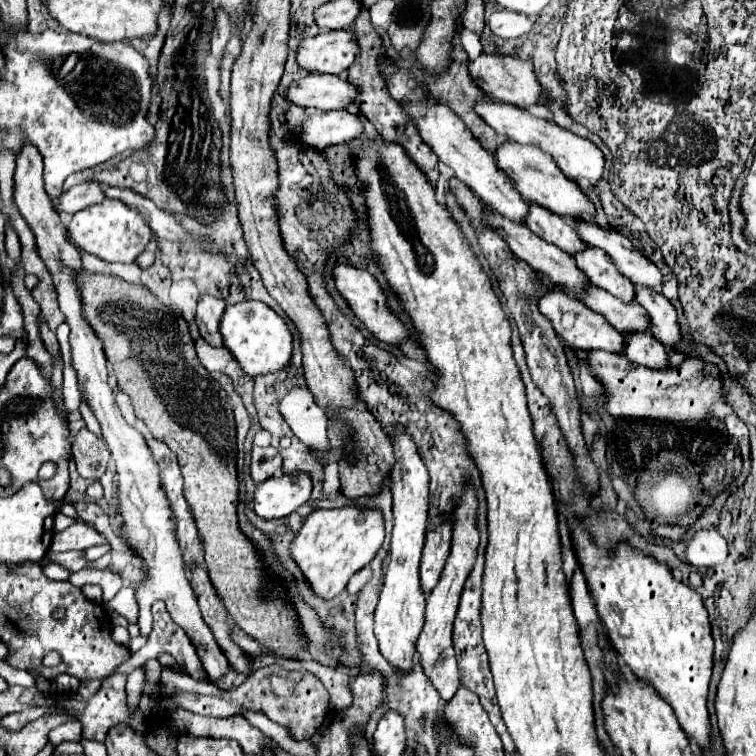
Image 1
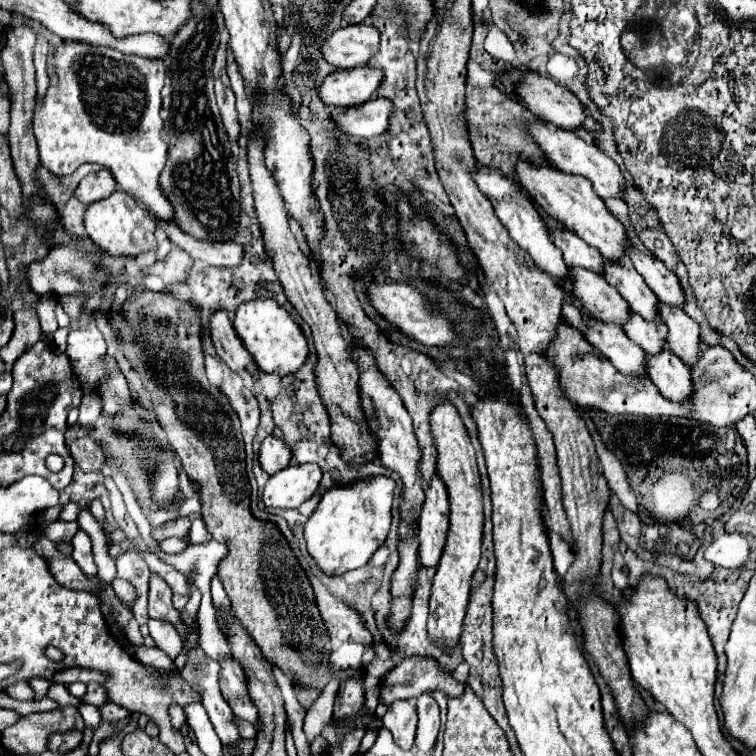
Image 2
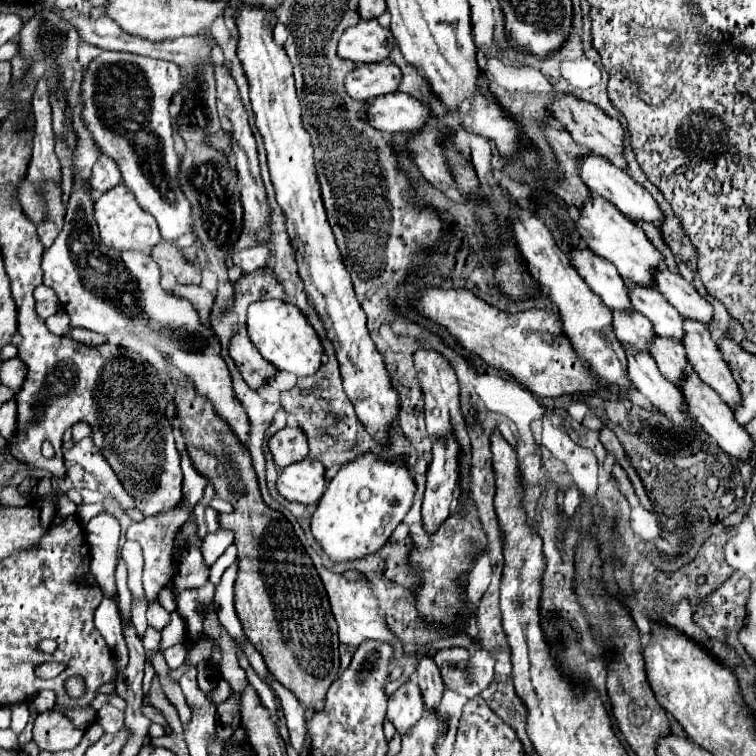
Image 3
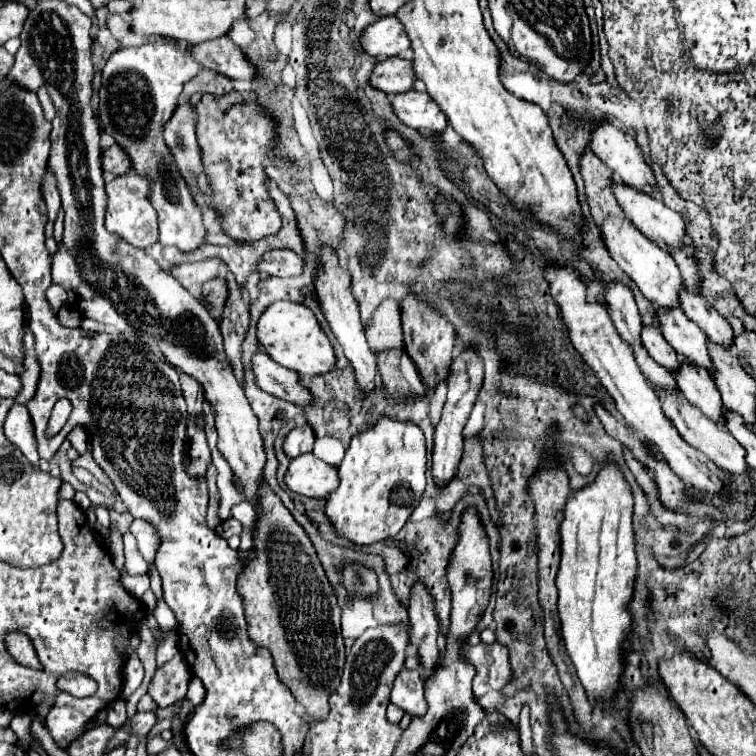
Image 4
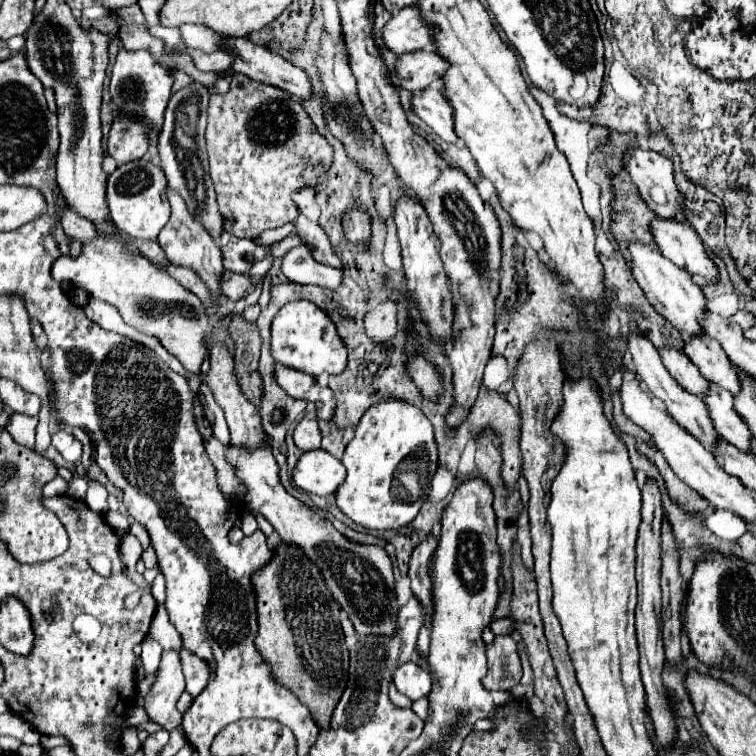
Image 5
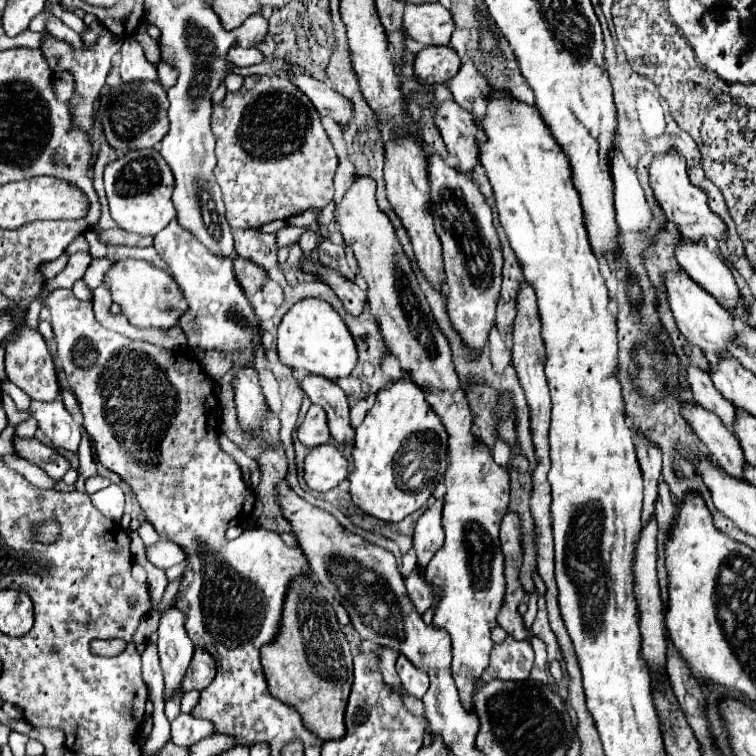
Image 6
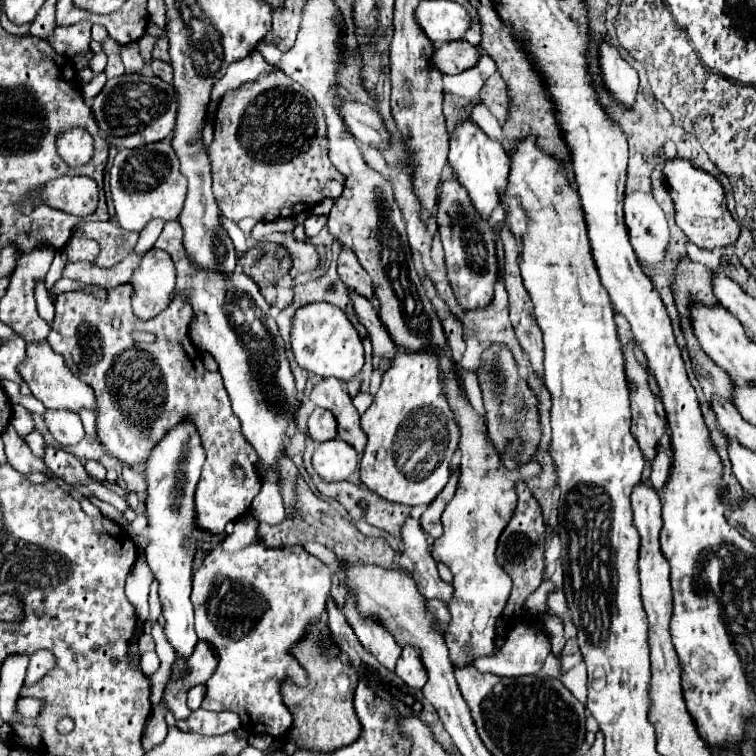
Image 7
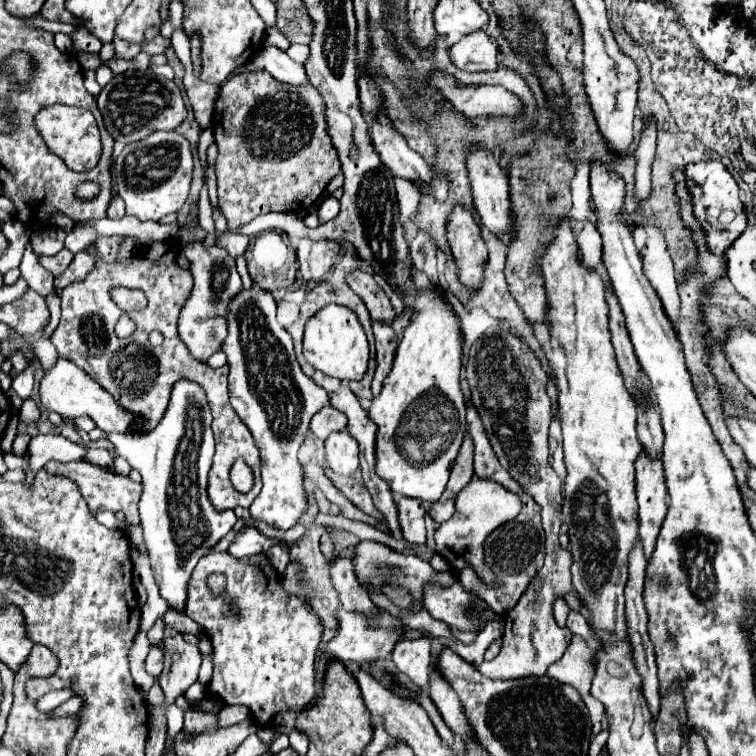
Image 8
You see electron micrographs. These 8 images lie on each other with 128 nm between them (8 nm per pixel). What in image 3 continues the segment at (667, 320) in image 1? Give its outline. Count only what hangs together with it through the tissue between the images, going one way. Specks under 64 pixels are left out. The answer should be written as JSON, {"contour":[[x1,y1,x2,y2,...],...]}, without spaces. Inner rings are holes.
{"contour":[[692,320,684,322,686,338,684,348,688,352,688,362,692,364,694,372,706,382,710,388,718,392,718,396,732,408,742,404,742,392,738,382,734,380,730,366,726,364,718,344,710,338,708,328,704,324,696,324]]}

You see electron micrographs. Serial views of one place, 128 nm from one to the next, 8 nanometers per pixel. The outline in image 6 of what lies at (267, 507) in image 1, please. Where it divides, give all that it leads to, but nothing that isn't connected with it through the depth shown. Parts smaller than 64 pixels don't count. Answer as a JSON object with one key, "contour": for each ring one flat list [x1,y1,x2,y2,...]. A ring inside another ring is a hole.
{"contour":[[320,444,312,448,304,462,304,478,316,492,336,488,348,476,348,460,334,444]]}

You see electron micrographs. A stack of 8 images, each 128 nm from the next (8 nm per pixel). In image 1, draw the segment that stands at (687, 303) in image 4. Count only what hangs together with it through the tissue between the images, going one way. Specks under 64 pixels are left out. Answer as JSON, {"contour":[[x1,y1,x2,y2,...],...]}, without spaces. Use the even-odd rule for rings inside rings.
{"contour":[[578,224,580,238,596,248,604,248,612,260,616,260,616,266,624,276,628,276,634,284,656,288,656,292,662,292,664,276,652,260,648,260,632,242,622,236,620,232,608,232,596,224]]}

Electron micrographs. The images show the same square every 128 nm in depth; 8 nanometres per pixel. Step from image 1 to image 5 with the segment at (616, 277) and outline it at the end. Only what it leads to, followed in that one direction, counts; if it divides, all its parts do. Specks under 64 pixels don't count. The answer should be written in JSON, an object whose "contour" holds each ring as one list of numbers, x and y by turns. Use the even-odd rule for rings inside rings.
{"contour":[[700,336,700,340,686,342,684,354,698,366,700,374,708,382,730,390,734,396,740,394,742,382,738,376,738,368,730,362,730,358,720,348,720,344,716,344,716,340,712,340,710,336]]}

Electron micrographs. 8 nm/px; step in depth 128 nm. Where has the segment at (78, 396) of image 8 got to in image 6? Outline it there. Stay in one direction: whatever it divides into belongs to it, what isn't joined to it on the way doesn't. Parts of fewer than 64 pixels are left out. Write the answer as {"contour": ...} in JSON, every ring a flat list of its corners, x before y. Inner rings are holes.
{"contour":[[24,316,16,318,16,330,20,330,20,336,16,342,10,342,6,346,6,376,24,392,28,392,34,400,54,402,60,396,60,382,56,376,52,354,42,334,38,330,22,330,22,324,24,324]]}

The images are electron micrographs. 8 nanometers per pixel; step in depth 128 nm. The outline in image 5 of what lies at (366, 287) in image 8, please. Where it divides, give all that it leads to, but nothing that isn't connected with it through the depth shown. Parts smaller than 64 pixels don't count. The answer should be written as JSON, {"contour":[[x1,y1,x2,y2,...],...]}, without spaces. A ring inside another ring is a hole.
{"contour":[[298,216,294,224,296,224,296,232,300,234,302,242,308,244,308,248,312,248,312,256,318,262,342,270,342,260,338,252,330,246,330,238,326,236,324,228,318,222,310,222,306,216]]}

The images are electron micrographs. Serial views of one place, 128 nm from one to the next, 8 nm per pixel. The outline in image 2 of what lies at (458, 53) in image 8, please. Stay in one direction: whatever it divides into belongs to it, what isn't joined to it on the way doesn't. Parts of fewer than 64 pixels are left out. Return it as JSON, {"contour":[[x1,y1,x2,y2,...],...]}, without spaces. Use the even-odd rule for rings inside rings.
{"contour":[[358,66,352,70,336,70,326,76,324,84,318,88,320,98,332,106,356,106,376,96,384,80,384,70,370,66]]}

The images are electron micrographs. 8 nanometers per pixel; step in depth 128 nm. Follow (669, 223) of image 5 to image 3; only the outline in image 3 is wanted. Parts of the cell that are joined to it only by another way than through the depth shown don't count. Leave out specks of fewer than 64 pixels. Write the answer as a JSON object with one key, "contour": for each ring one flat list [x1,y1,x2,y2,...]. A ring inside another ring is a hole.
{"contour":[[584,156,582,162,580,162,580,176,584,180,584,184,600,194,602,198,606,198,608,202,612,202,624,216,628,216,630,220,642,220,642,222,650,222,650,224,660,224,664,220,664,212,660,210,658,202,652,198,652,194,640,186,638,182,632,180,630,174,626,174,622,168,618,168,614,162,610,160,604,160,602,156]]}

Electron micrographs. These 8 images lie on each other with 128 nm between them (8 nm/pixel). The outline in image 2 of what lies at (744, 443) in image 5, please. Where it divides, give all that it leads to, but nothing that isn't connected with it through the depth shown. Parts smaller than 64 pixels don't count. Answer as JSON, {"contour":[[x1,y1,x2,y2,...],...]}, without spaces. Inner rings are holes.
{"contour":[[632,314,632,320,628,322,628,328,624,328,624,332,628,334,630,340,634,340,638,346,644,348,644,352,648,354,658,354,664,348,668,348,668,328,666,324,658,322,652,324,648,320,644,320,638,314]]}

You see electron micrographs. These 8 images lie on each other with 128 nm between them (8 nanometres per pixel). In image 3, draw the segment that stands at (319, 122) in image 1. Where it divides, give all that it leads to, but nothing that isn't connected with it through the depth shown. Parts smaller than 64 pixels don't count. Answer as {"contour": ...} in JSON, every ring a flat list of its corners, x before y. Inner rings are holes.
{"contour":[[392,92,370,102,368,110,362,116,374,124,374,128,380,128,386,134,394,134,404,130,420,130,430,120,432,110,426,102,406,92]]}

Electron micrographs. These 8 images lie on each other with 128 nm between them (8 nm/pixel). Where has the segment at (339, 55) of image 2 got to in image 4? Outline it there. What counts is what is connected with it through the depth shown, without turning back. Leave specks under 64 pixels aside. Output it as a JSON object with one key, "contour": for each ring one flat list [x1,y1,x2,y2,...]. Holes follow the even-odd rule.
{"contour":[[396,16,380,18,362,32,362,50,370,56,398,56,410,50,410,38]]}

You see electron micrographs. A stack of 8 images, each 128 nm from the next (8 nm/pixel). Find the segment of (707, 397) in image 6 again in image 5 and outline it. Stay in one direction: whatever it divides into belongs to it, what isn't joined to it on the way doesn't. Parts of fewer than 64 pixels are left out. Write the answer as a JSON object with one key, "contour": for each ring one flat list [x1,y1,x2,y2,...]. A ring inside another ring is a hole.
{"contour":[[662,348,660,350,662,362,668,368,668,372,672,374,672,378,690,394,704,398,708,392,708,380,698,372,698,368,692,364,692,360,682,354,680,350,668,350]]}

